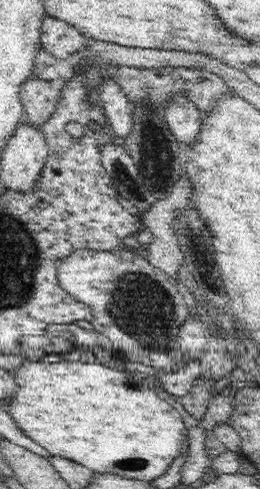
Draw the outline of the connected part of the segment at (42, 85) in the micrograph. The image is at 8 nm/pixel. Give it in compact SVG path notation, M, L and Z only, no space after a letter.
M33 74L20 87L25 117L34 125L42 126L55 112L60 90L53 88L50 80Z

